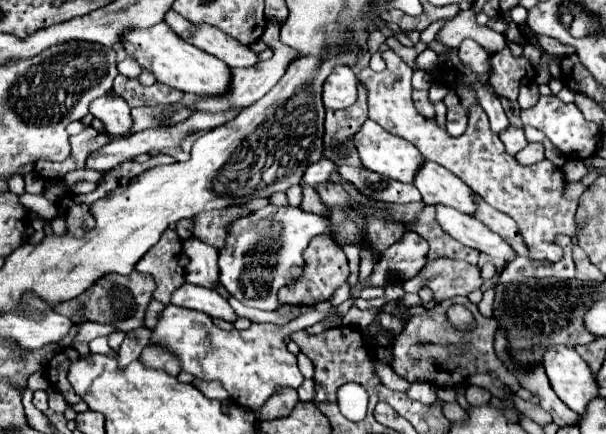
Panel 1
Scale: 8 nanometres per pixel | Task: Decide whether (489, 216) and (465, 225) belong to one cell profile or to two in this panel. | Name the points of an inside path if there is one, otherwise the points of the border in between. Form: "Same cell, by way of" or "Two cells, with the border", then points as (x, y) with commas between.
Two cells, with the border (474, 216), (486, 225), (488, 229), (495, 231), (502, 239), (505, 239), (513, 247), (517, 255)

